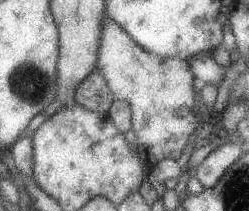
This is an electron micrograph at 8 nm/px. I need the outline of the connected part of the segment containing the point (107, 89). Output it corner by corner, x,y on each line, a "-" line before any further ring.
93,73
77,88
77,101
95,112
108,113
115,99
113,89
106,76

